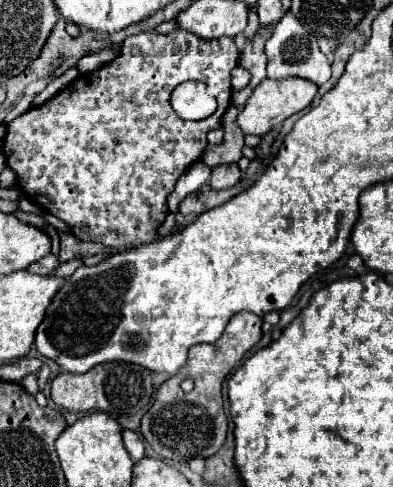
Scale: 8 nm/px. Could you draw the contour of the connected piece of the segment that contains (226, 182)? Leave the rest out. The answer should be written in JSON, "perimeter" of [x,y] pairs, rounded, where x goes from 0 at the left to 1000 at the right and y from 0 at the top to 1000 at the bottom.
{"perimeter":[[[601,335],[555,339],[555,343],[539,347],[529,376],[534,376],[539,388],[580,388],[580,384],[595,384],[611,372],[611,363],[616,363],[616,355],[611,355]]]}

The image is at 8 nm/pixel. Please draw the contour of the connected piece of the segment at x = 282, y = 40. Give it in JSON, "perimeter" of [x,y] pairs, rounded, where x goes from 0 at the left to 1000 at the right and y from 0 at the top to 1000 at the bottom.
{"perimeter":[[[728,27],[697,51],[697,68],[677,84],[672,109],[682,117],[682,138],[677,138],[682,162],[712,166],[712,162],[733,162],[733,158],[763,158],[763,162],[794,166],[799,175],[819,175],[840,162],[840,129],[835,129],[830,113],[809,101],[804,84],[784,80],[784,68],[774,64],[763,43],[753,43],[753,35],[743,27]]]}

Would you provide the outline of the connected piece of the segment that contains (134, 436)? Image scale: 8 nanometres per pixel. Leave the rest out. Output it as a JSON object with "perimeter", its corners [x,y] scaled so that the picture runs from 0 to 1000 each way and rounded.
{"perimeter":[[[310,885],[310,906],[341,947],[366,938],[366,906],[356,901],[356,893],[346,885]]]}

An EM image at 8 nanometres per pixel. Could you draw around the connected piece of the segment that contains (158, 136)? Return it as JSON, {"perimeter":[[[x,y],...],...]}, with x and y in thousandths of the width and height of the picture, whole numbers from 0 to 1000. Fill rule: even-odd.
{"perimeter":[[[453,60],[422,72],[366,64],[326,76],[310,88],[310,109],[290,125],[234,150],[204,154],[142,199],[20,253],[5,310],[15,339],[46,359],[46,388],[66,396],[81,417],[168,454],[198,491],[254,495],[300,515],[316,515],[341,499],[392,495],[402,462],[427,441],[422,409],[453,363],[514,322],[519,302],[529,298],[524,273],[560,261],[560,244],[585,216],[585,146],[601,129],[606,101],[580,76],[514,84],[499,80],[499,72]],[[483,162],[514,162],[550,195],[555,224],[529,244],[458,244],[433,216],[438,183]]]}

